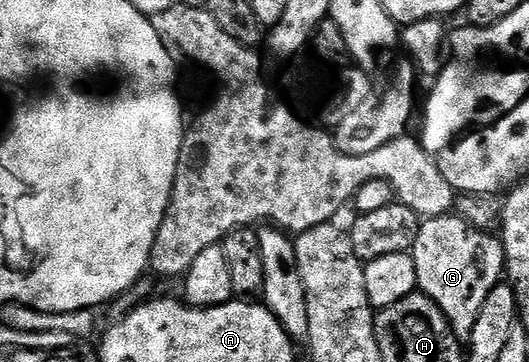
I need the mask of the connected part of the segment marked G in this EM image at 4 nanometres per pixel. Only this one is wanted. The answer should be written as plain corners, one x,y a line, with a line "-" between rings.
459,215
430,217
421,224
410,254
417,269
419,292
438,303
454,336
468,338
486,295
505,276
503,240
495,232
476,229

